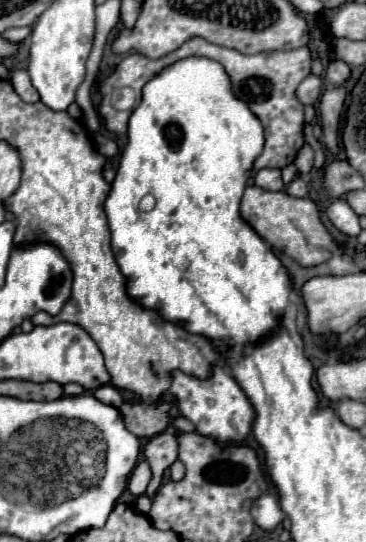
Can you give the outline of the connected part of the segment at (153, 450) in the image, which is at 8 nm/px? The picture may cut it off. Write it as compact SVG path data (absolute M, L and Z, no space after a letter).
M160 433L156 437L150 437L144 447L144 457L152 469L152 481L146 489L146 495L152 499L162 483L164 471L178 459L178 445L176 445L176 433Z

